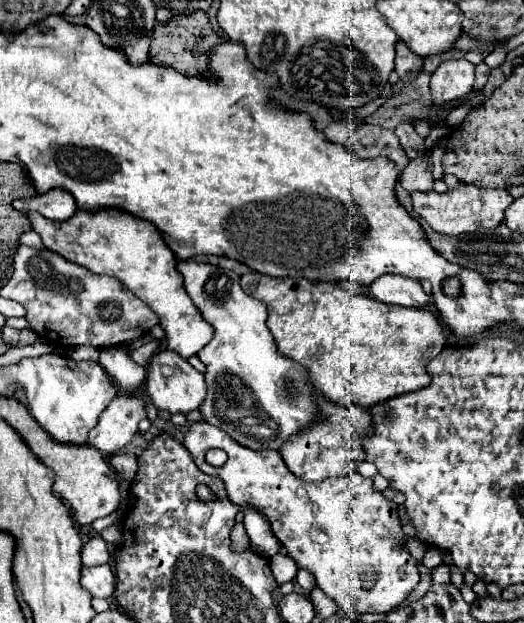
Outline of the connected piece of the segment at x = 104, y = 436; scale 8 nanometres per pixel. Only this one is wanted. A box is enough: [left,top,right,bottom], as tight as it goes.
[87,394,145,454]

